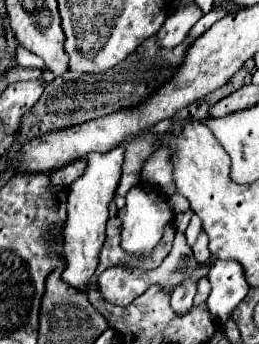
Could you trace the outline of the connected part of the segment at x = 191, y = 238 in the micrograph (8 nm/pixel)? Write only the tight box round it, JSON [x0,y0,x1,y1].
[185,214,201,246]

